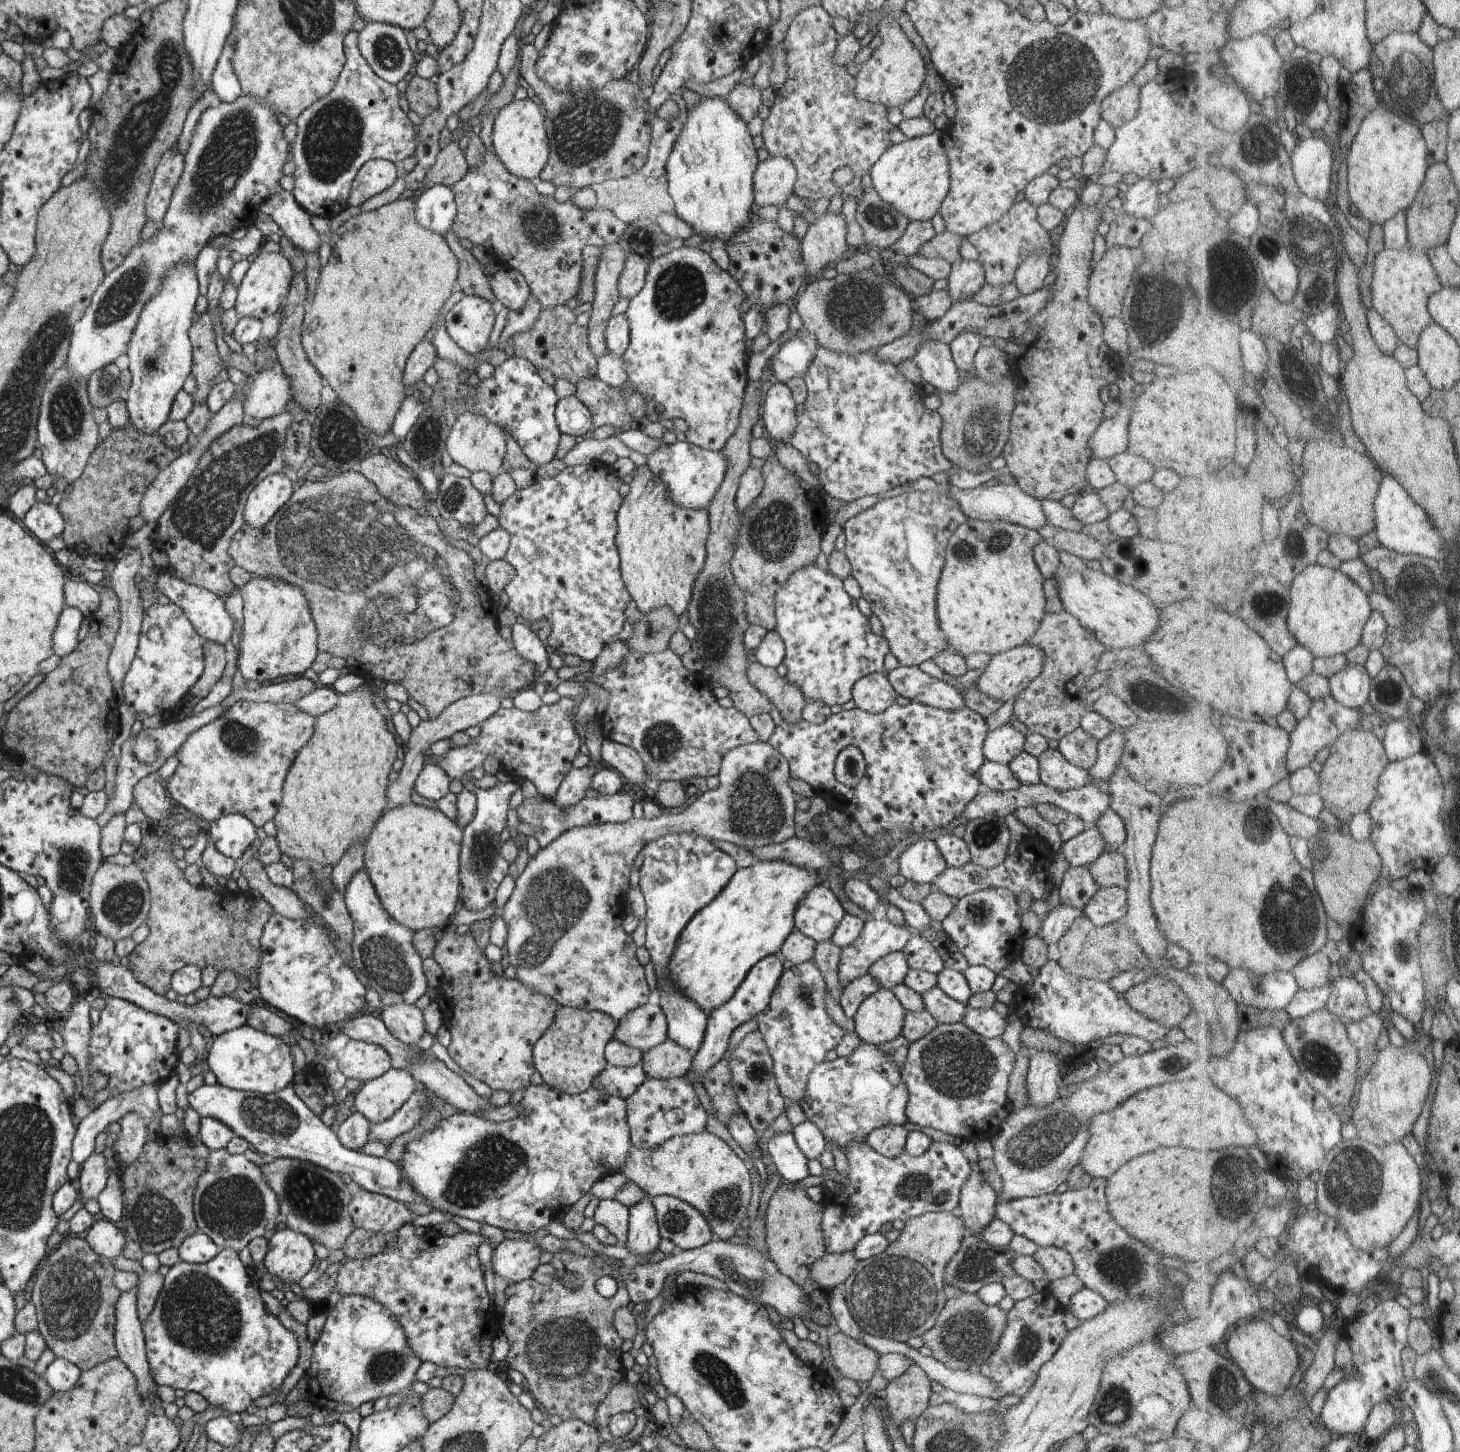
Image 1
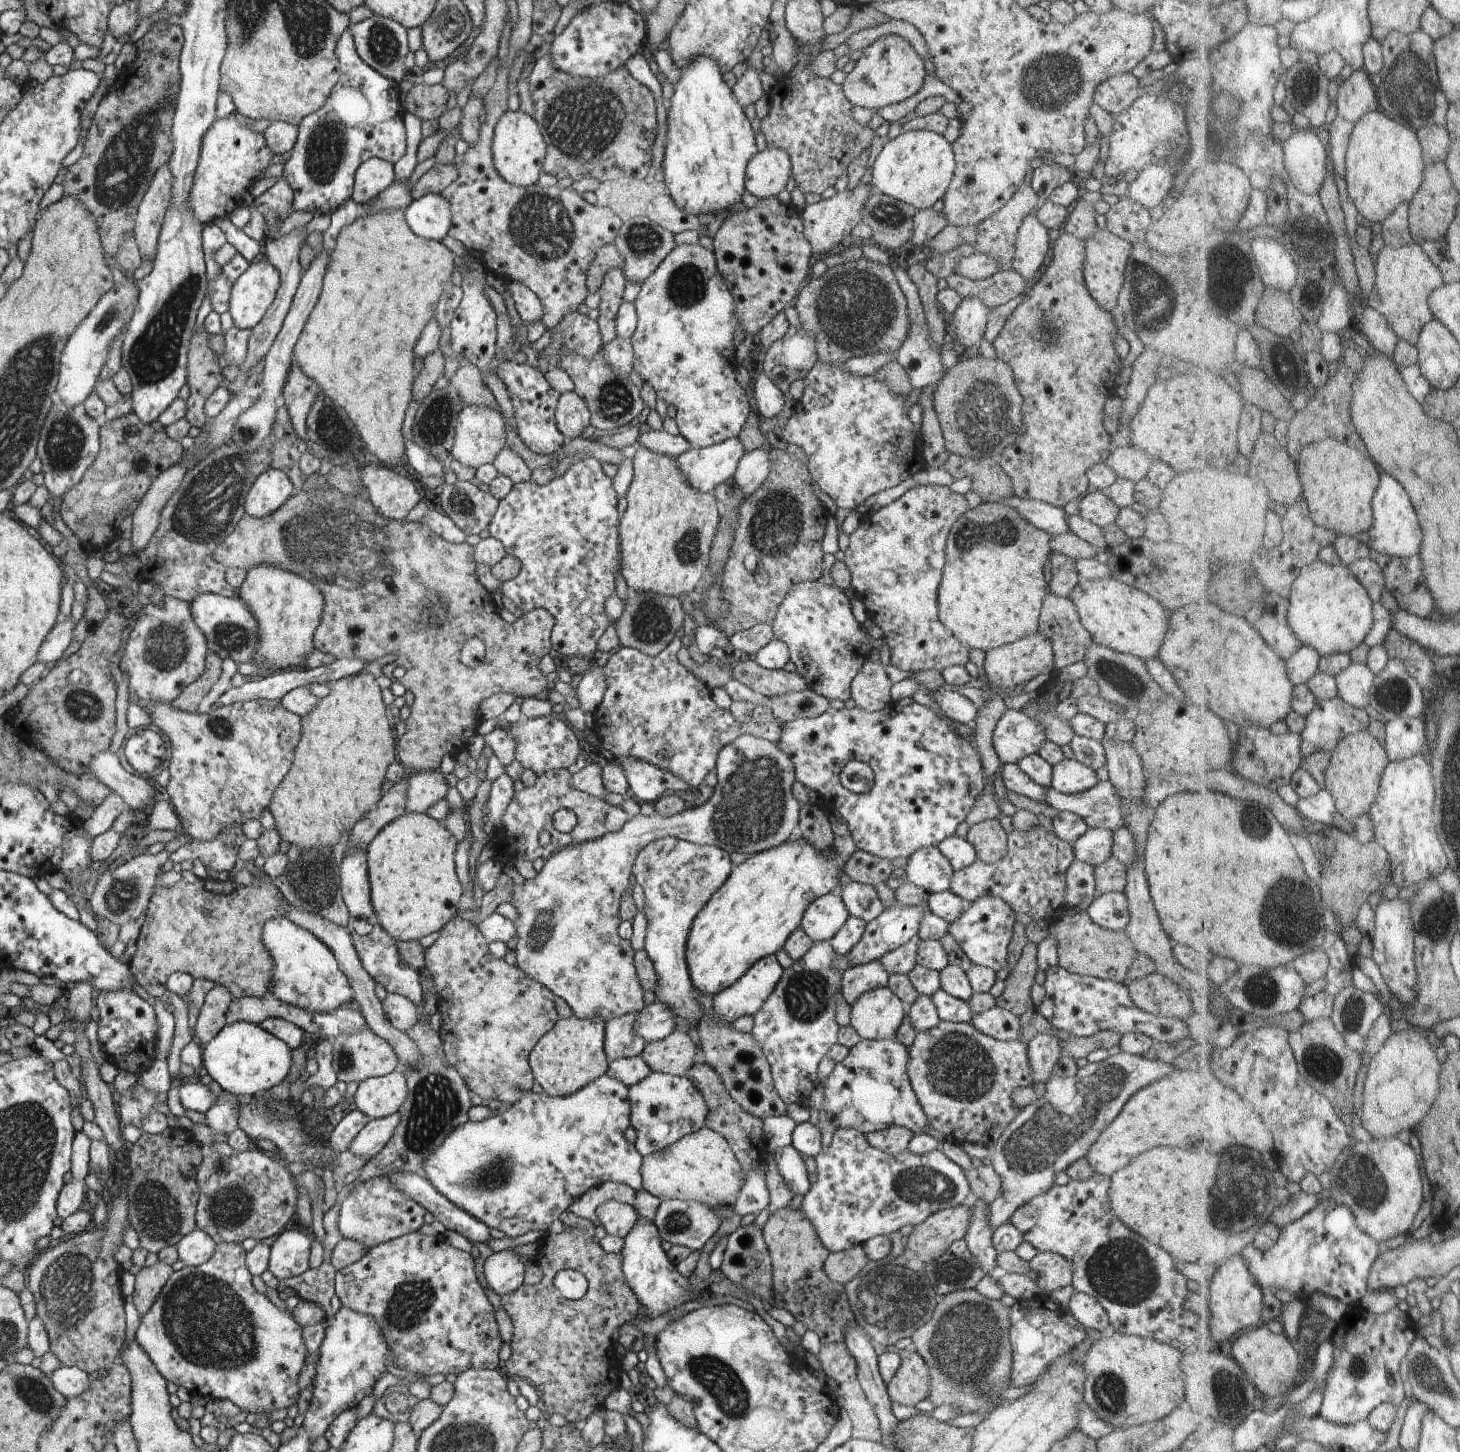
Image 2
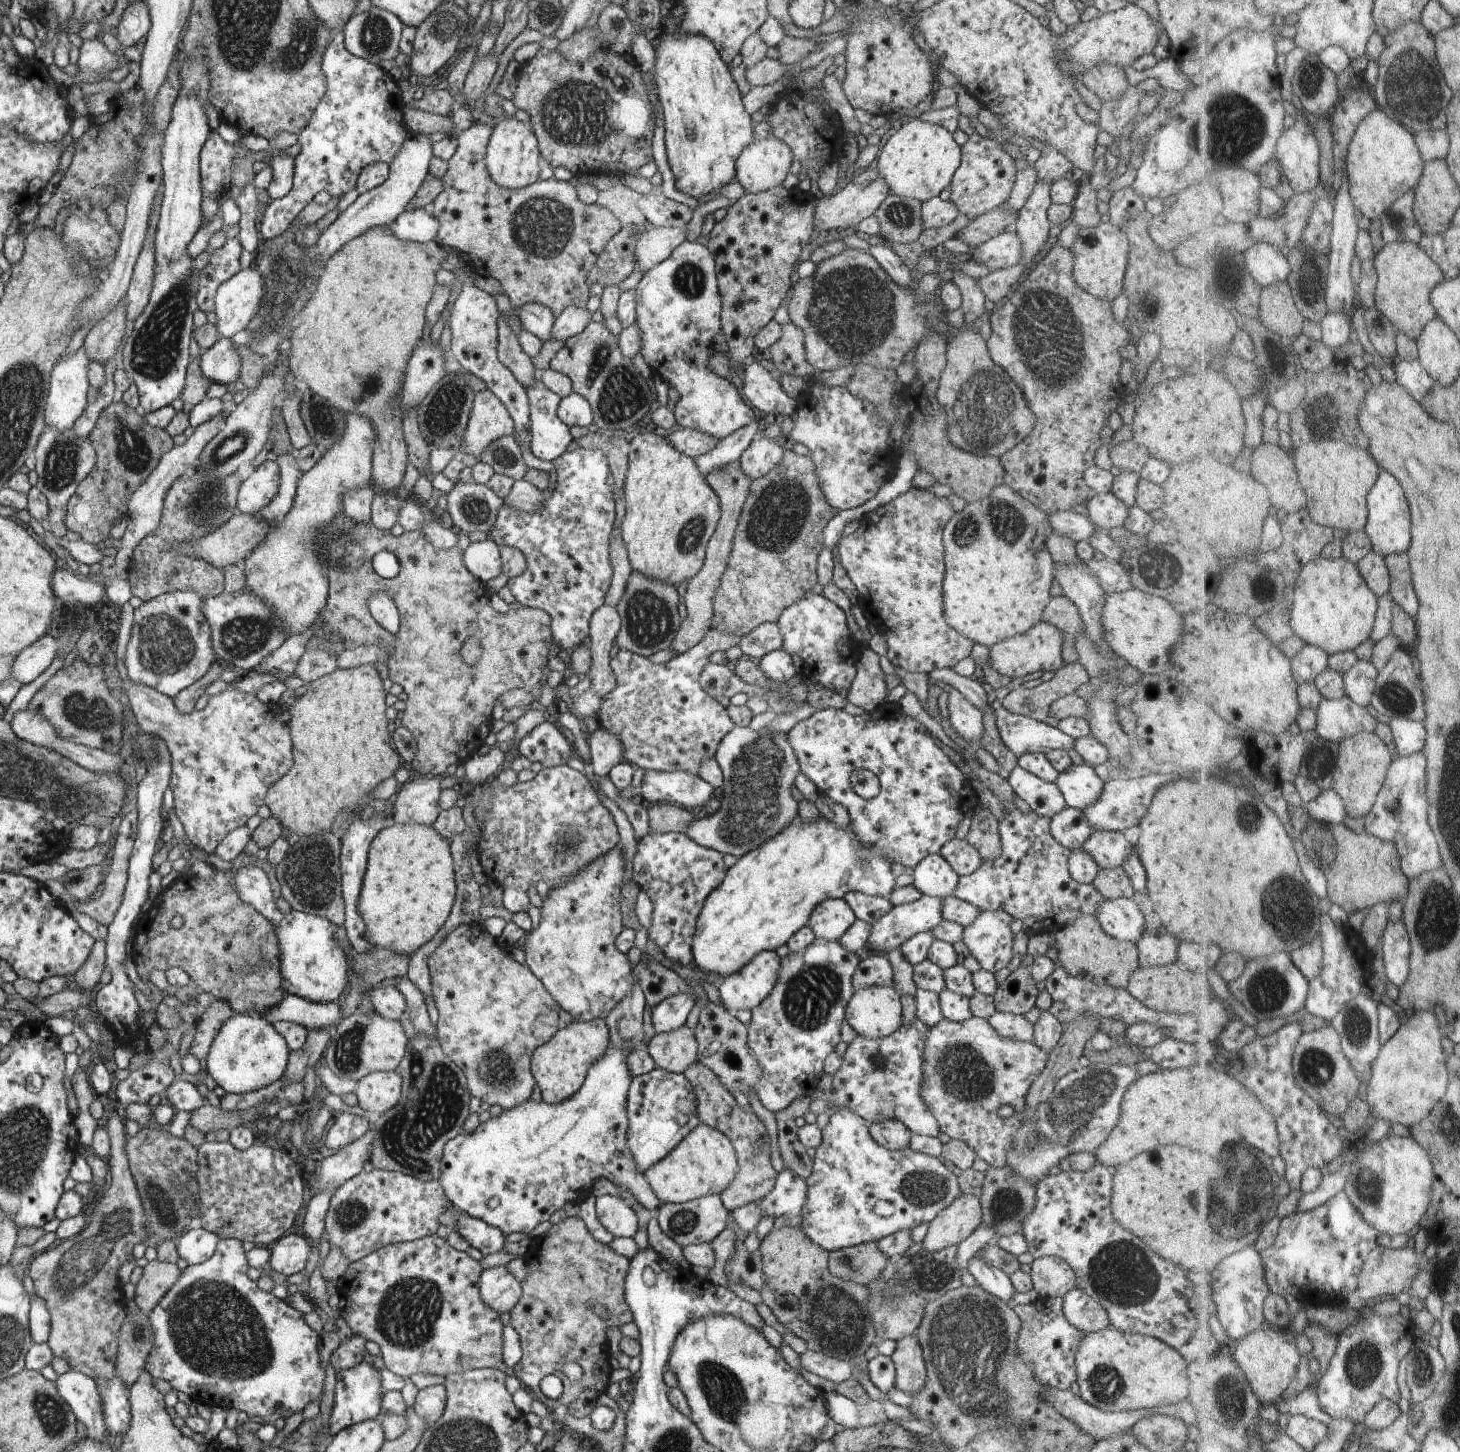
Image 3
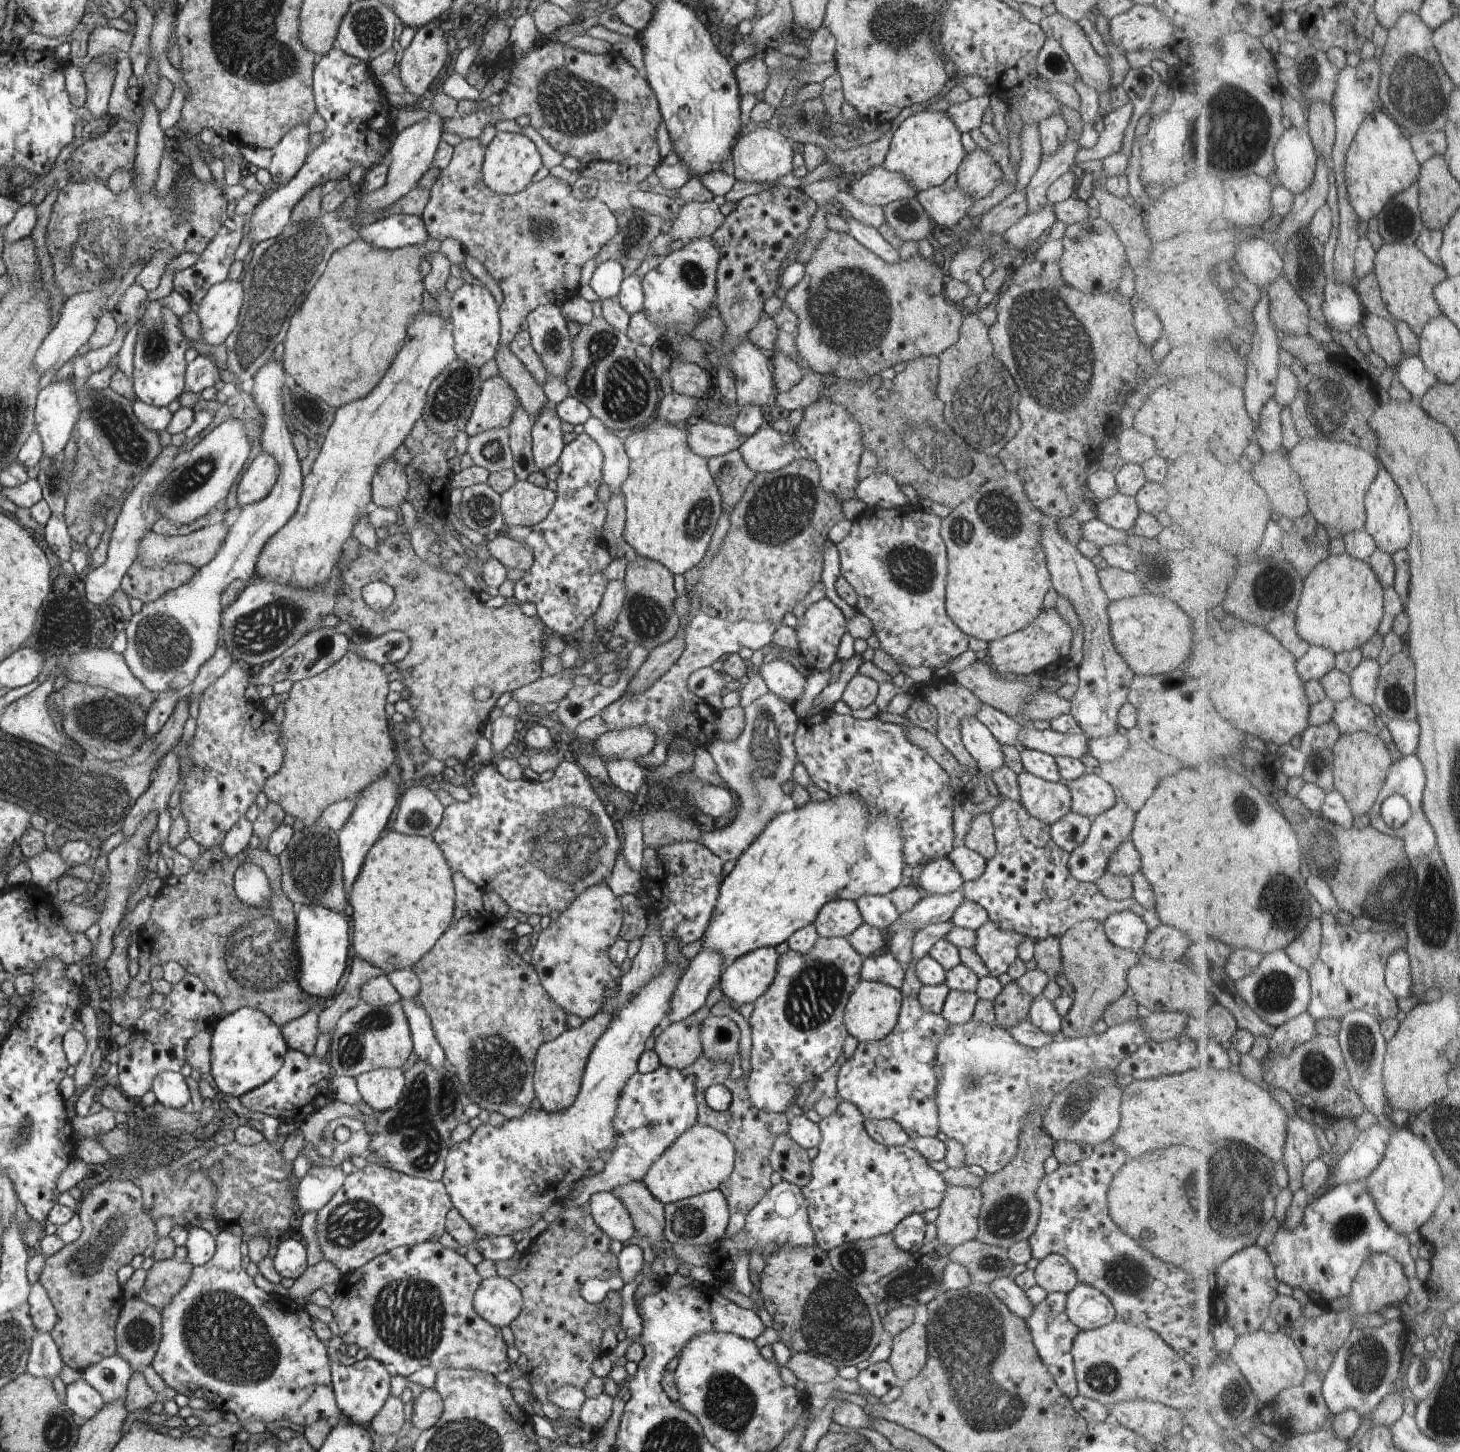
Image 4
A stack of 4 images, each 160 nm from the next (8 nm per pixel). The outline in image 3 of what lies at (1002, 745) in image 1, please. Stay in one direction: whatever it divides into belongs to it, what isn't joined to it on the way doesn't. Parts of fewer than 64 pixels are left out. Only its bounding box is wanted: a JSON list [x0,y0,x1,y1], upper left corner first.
[990,695,1075,756]

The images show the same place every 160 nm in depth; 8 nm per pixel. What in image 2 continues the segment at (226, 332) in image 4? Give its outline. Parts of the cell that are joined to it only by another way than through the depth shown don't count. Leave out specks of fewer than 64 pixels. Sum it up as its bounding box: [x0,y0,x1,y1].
[229,260,282,329]

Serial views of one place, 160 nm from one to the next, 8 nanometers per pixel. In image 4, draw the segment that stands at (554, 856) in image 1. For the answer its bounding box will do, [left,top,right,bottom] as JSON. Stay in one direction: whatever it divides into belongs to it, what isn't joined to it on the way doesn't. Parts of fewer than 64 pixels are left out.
[531,690,800,1021]

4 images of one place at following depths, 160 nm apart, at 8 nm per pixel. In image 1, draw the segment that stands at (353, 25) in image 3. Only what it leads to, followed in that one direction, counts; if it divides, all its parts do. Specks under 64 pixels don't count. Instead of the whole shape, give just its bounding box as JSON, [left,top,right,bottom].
[359,23,414,85]

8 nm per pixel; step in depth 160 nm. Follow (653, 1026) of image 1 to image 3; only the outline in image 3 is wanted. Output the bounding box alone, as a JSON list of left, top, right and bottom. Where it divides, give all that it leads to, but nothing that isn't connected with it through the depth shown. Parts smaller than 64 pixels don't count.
[651,992,696,1034]

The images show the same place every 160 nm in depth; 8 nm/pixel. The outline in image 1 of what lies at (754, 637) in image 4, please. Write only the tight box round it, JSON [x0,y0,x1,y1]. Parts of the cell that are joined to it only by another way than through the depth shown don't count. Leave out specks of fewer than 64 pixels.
[592,648,757,784]

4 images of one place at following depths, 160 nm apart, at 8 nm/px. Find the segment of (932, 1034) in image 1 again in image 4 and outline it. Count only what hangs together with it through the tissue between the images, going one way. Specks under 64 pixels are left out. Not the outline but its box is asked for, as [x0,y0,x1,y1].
[935,1012,1148,1175]

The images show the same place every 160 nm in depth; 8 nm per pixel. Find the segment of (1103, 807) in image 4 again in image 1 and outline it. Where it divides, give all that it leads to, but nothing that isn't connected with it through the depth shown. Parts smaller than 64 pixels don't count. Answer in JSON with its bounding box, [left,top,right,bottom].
[1038,749,1090,791]

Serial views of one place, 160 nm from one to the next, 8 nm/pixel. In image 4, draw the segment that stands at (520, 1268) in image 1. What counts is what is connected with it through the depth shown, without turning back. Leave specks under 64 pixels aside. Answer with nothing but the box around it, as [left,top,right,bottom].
[473,1275,523,1328]

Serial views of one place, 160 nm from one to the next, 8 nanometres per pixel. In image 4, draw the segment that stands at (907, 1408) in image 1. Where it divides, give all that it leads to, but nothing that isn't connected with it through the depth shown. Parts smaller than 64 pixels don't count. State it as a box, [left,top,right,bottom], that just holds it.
[889,1324,927,1385]

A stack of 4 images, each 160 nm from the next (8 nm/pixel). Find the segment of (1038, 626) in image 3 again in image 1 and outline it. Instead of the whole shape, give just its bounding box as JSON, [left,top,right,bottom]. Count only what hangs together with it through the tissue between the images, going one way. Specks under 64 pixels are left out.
[978,642,1044,700]

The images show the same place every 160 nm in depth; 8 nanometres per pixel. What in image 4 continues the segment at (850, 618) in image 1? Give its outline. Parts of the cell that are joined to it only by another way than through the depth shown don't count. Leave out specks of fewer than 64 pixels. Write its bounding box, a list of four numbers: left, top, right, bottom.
[794,597,847,670]

